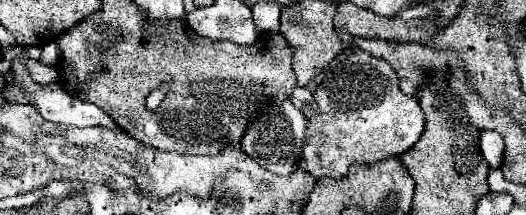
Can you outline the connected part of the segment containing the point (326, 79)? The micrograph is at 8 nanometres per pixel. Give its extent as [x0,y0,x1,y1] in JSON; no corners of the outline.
[304,48,424,178]

